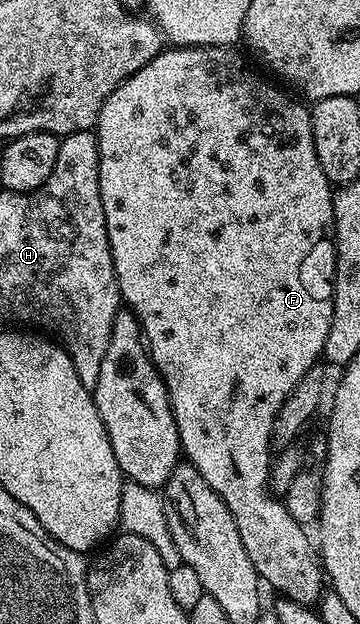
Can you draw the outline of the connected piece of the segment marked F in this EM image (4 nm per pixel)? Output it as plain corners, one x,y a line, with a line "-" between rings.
190,45
187,47
168,47
159,53
154,59
150,59
150,63
146,67
142,67
134,75
130,75
122,84
115,89
110,95
110,99
106,99
106,103
102,107
102,111
96,120
95,134
98,143
98,151
100,152
100,166
98,167
98,175
100,176
100,194
102,195
102,211
106,215
106,231
110,239
110,251
114,259
114,271
116,272
116,282
120,288
120,300
125,306
136,316
140,324
140,330
144,332
144,342
148,345
148,353
152,356
152,362
156,364
156,369
160,372
160,378
164,380
164,386
168,392
168,398
172,404
172,414
176,420
176,426
180,432
180,448
183,456
187,458
190,464
198,470
202,475
202,479
206,479
206,483
210,483
210,487
214,487
214,491
226,503
226,507
230,507
230,515
234,515
234,519
238,523
238,535
242,535
242,547
246,547
246,555
250,555
250,563
254,563
256,575
260,578
265,586
268,585
272,589
277,589
280,597
290,599
294,603
300,603
309,607
315,606
320,598
326,592
326,574
317,546
308,538
309,530
305,526
300,525
294,519
294,515
290,515
290,511
284,506
283,500
277,499
270,492
270,450
272,449
272,424
278,415
278,411
282,407
282,403
290,395
290,391
294,391
303,377
309,373
321,360
324,352
324,344
326,343
326,334
330,331
330,319
332,318
332,287
336,283
336,239
334,230
336,220
334,219
334,207
332,199
334,196
334,186
329,181
326,171
322,171
322,163
318,163
318,151
314,147
314,135
312,134
312,115
309,106
303,100
297,99
295,96
287,97
283,93
285,90
279,84
271,85
268,81
263,81
258,74
252,69
244,66
242,58
236,54
237,50
232,47
223,45

